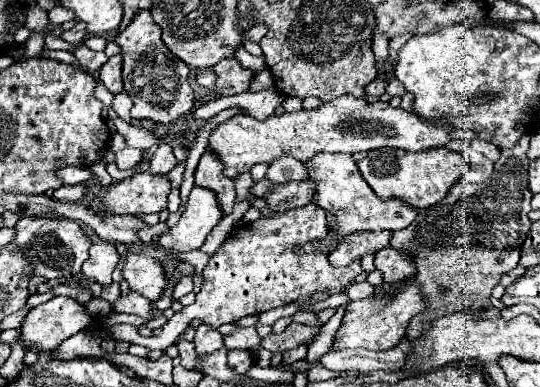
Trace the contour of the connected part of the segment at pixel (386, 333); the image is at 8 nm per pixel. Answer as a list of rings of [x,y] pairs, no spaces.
[[[407,280],[403,286],[397,288],[395,296],[385,296],[385,294],[375,294],[373,298],[367,300],[357,300],[349,302],[343,322],[333,338],[333,348],[335,350],[345,350],[345,348],[367,348],[367,350],[391,350],[407,330],[409,320],[413,314],[421,312],[425,308],[425,298],[421,298],[421,290],[413,280]]]

